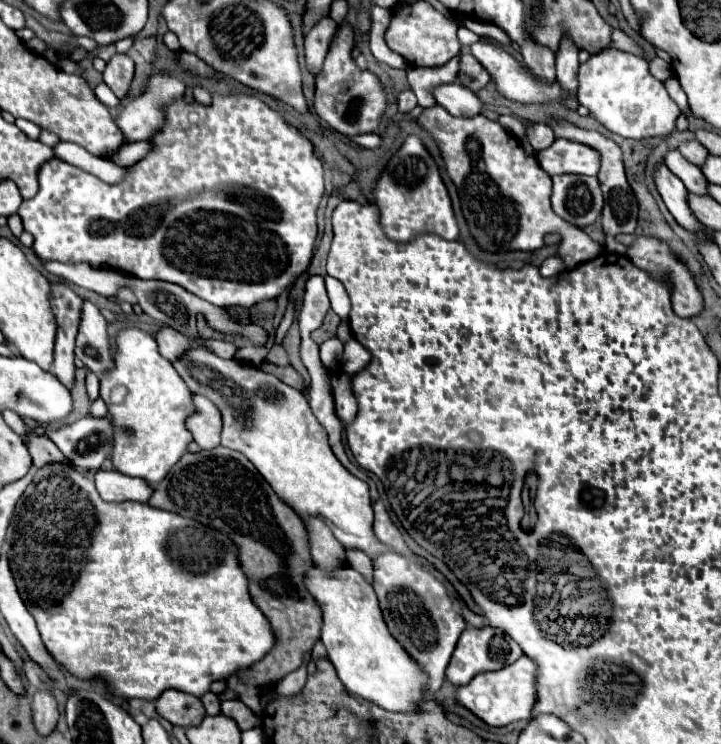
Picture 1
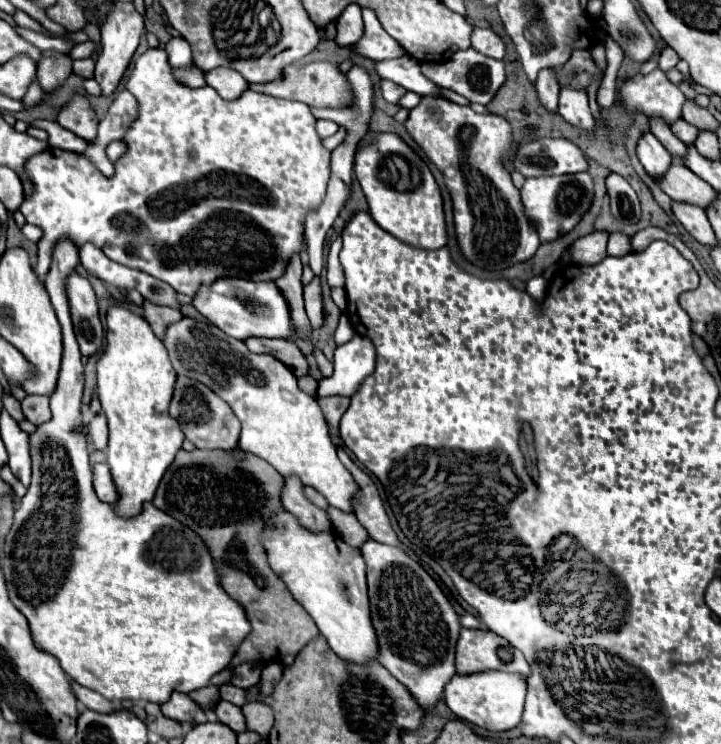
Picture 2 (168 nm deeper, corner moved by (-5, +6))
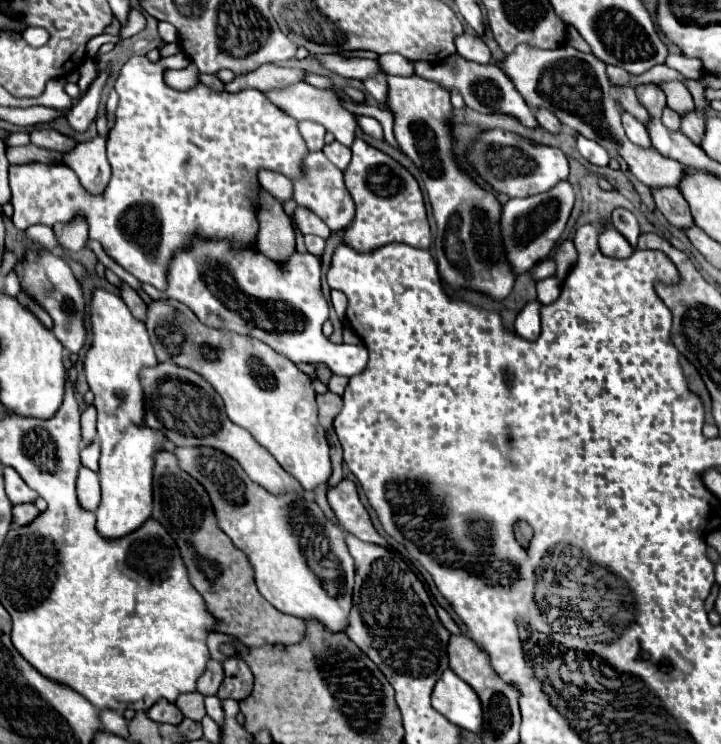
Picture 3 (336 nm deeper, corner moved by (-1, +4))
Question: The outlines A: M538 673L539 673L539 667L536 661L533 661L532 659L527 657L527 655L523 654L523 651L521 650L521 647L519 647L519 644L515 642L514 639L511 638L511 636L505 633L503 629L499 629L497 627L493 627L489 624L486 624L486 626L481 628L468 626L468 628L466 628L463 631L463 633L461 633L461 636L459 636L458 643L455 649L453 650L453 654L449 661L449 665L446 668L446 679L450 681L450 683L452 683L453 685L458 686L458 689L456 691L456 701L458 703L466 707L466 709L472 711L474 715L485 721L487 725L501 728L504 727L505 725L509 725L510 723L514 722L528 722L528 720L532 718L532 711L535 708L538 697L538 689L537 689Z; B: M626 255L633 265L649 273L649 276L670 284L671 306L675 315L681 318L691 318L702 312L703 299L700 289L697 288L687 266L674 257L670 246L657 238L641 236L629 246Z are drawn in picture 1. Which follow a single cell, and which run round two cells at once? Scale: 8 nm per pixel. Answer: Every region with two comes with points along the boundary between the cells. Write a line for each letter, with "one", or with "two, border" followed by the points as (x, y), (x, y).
A: two, border (523, 654), (496, 670), (479, 672), (466, 684), (458, 686)
B: one

